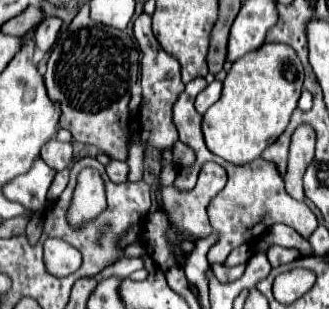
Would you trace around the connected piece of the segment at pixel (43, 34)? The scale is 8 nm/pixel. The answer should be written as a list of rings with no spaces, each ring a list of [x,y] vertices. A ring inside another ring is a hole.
[[[50,16],[42,22],[42,26],[36,28],[36,48],[42,52],[48,52],[52,48],[52,44],[58,38],[58,32],[62,28],[62,20],[56,16]]]

